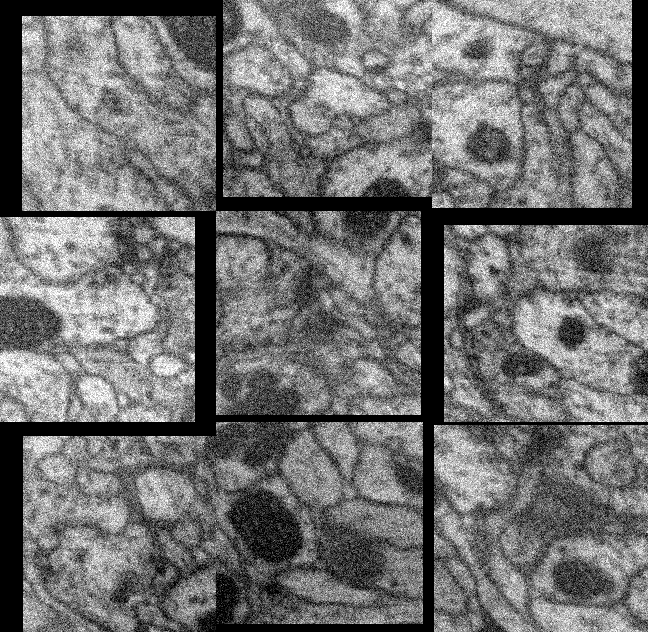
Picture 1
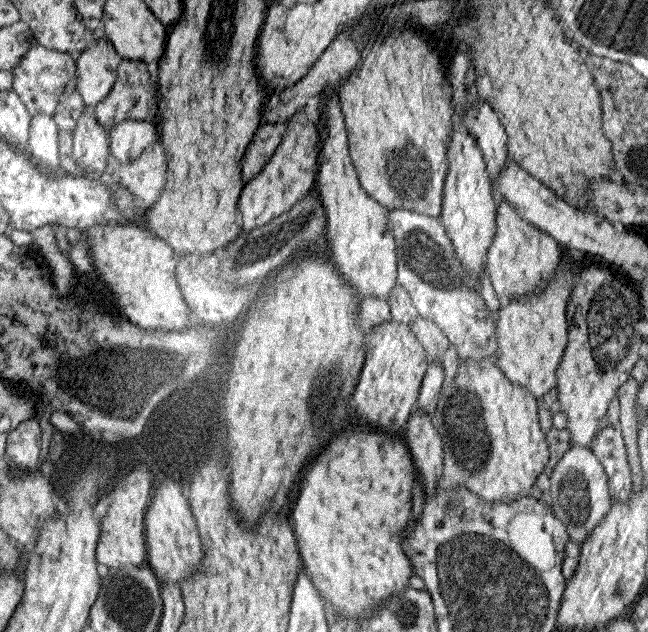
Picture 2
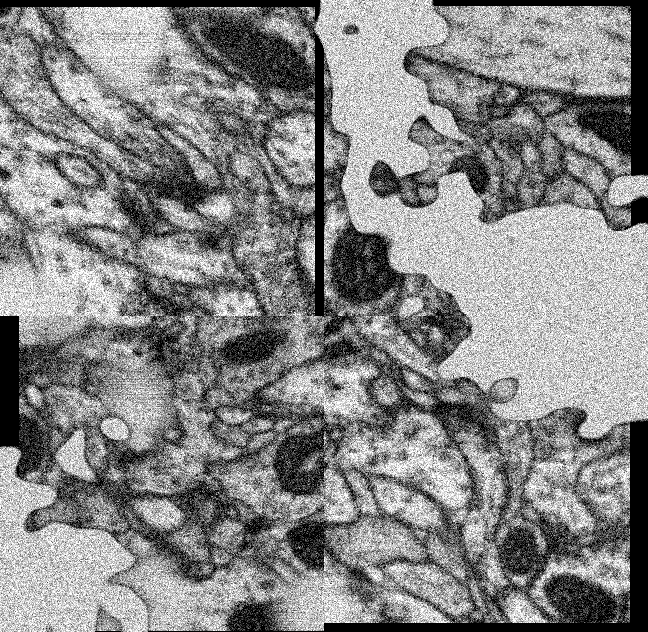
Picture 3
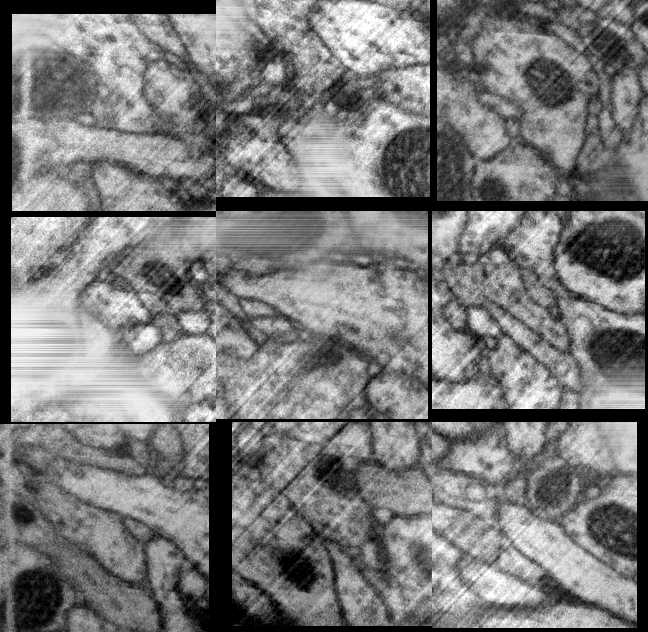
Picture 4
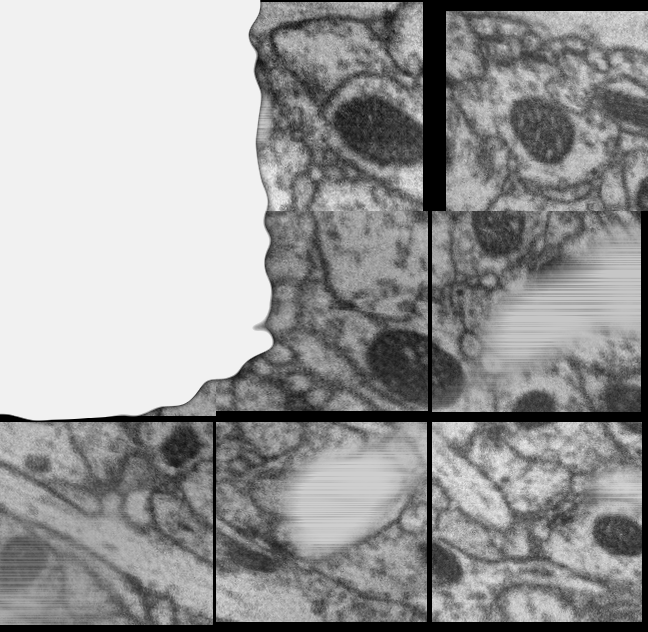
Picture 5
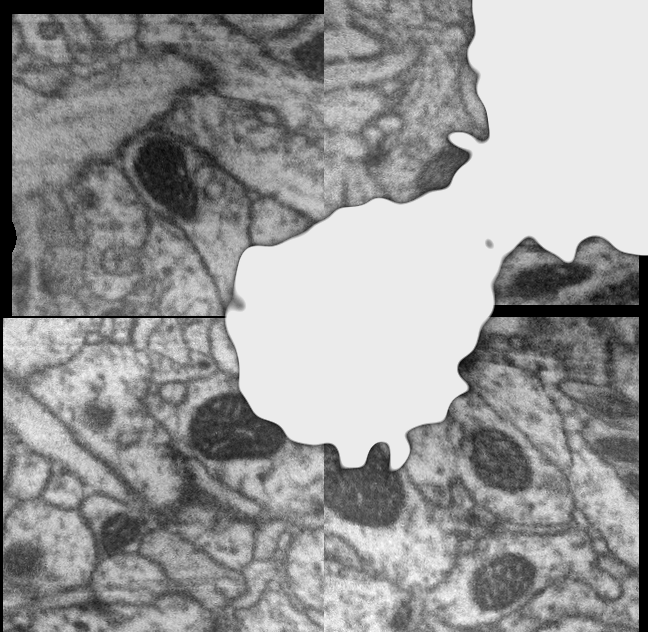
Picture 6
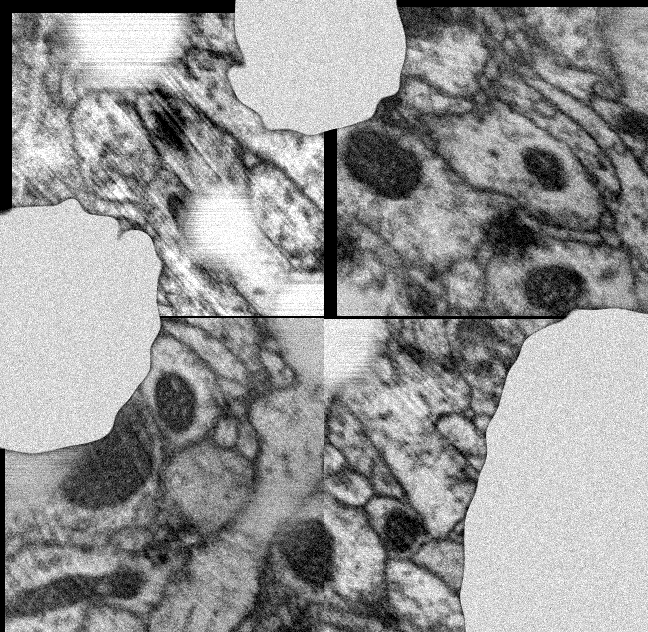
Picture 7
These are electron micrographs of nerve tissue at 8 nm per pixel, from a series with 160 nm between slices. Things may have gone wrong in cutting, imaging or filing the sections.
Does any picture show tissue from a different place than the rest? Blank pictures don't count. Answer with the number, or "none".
2

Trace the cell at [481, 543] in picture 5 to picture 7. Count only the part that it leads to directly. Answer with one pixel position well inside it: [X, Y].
[452, 560]

